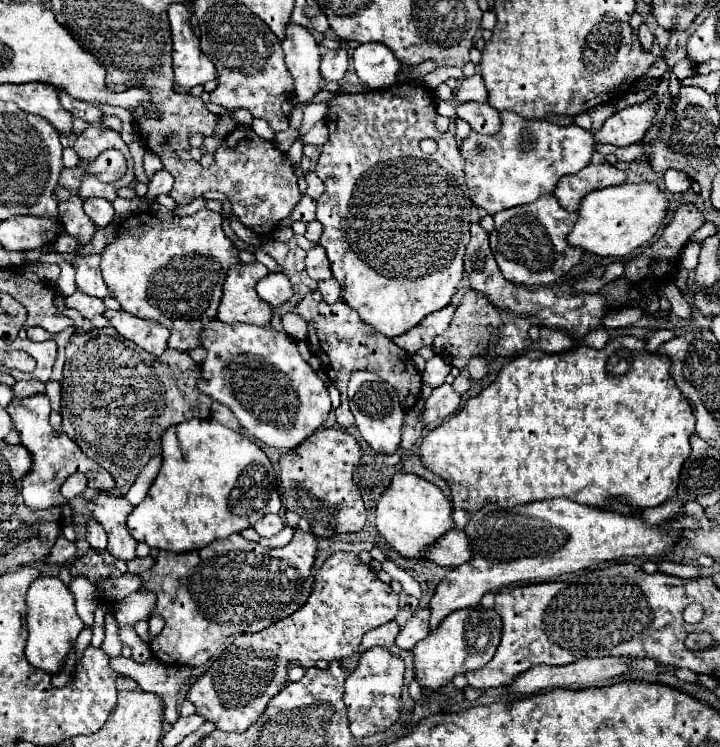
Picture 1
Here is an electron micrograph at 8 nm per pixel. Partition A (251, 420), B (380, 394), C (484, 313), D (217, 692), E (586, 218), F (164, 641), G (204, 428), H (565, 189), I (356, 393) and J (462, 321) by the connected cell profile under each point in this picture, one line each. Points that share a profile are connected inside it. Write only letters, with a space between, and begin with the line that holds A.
A
B I
C J
D
E
F
G
H

